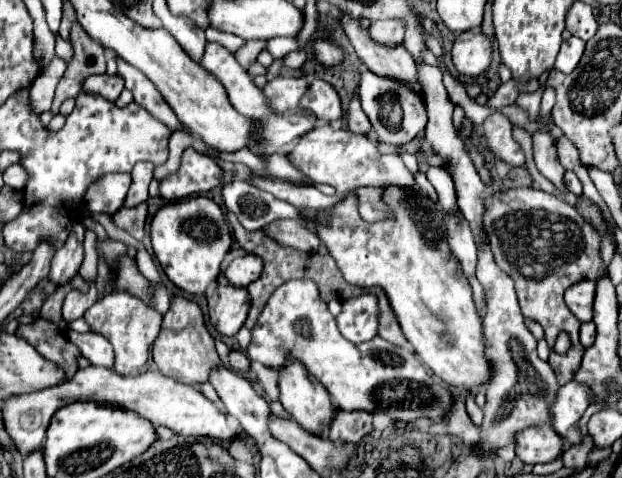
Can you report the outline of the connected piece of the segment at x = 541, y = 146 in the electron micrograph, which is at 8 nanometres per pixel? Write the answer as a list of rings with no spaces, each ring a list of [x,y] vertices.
[[[538,131],[532,133],[532,143],[534,143],[534,163],[538,167],[538,171],[548,177],[558,189],[564,191],[564,201],[570,203],[572,207],[576,207],[578,197],[572,195],[564,183],[562,183],[562,175],[564,175],[564,167],[558,161],[558,153],[556,153],[556,139],[548,133],[548,131]]]

